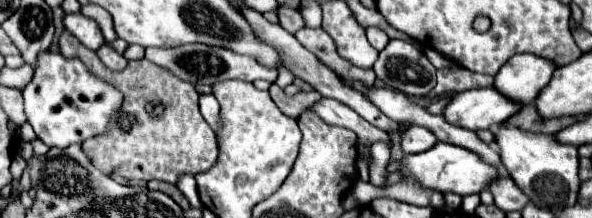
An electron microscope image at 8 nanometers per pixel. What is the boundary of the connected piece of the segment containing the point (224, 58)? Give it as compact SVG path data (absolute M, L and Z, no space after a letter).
M189 44L189 46L177 46L177 48L145 48L145 58L165 70L169 70L173 76L181 78L183 82L191 84L215 84L219 80L245 80L253 82L257 78L275 82L277 70L269 70L261 66L259 62L253 62L249 56L233 54L231 50L217 50L215 46L201 46L201 44Z

